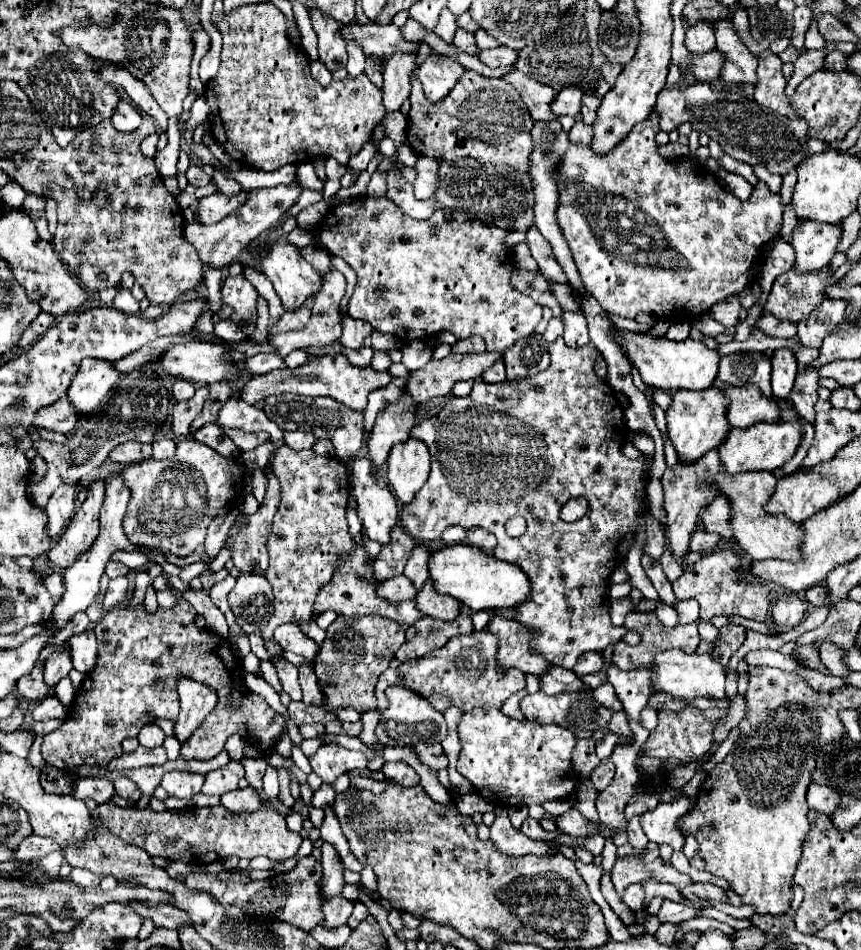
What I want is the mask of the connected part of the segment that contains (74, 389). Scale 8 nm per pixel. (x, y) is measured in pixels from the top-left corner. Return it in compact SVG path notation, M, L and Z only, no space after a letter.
M83 358L67 396L83 412L89 414L101 404L109 390L119 382L121 372L103 358Z

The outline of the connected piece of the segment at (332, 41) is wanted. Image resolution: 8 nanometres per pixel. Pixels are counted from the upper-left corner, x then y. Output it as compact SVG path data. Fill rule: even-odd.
M309 10L311 24L319 36L319 60L329 72L343 68L347 64L347 46L339 38L339 22L321 14L319 10Z

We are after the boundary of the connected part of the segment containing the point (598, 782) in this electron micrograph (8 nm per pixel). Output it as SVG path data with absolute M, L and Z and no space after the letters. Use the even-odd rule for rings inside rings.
M603 758L601 764L597 766L595 774L591 776L591 780L593 780L595 788L599 792L603 792L611 784L611 780L613 780L613 760L611 758Z

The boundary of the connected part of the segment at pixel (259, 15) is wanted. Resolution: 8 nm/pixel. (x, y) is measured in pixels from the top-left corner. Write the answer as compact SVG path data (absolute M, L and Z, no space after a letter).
M271 2L241 6L217 20L215 28L223 34L221 66L205 88L205 100L211 108L211 134L233 160L249 168L277 170L285 164L311 162L317 156L333 156L339 164L347 166L349 158L371 138L371 132L387 112L382 103L383 92L365 74L359 78L347 76L345 80L331 82L327 88L319 86L311 76L305 50L287 38L283 22L283 12Z

